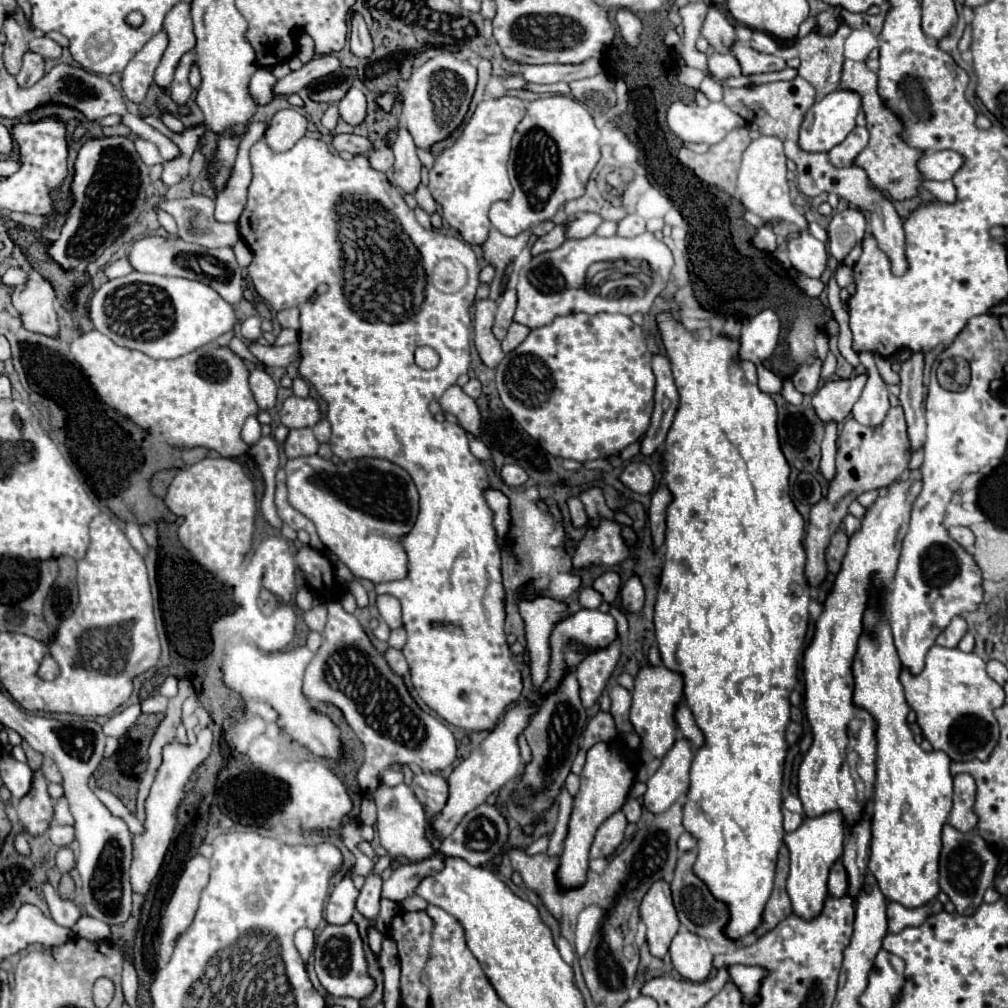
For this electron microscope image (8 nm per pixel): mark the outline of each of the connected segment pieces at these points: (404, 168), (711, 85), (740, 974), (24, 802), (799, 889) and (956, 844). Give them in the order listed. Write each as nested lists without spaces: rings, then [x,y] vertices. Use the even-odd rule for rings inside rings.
[[[403,127],[397,131],[397,139],[393,143],[393,155],[395,155],[395,173],[393,181],[403,193],[415,193],[417,185],[421,183],[421,161],[415,151],[415,143],[411,133]]]
[[[709,77],[703,79],[699,91],[701,91],[709,101],[721,101],[721,99],[723,99],[723,85],[715,83],[715,81],[709,79]]]
[[[731,965],[727,967],[727,971],[733,985],[741,991],[745,1005],[757,1005],[757,1001],[761,1001],[761,981],[769,975],[769,971],[755,965]]]
[[[41,769],[33,775],[31,791],[19,799],[17,815],[31,835],[43,835],[53,819],[53,799],[47,793],[47,781]]]
[[[825,813],[821,817],[805,817],[801,827],[793,833],[787,833],[785,845],[789,847],[789,877],[787,877],[787,893],[791,899],[793,915],[801,919],[815,919],[821,915],[823,901],[827,893],[827,875],[831,865],[843,855],[843,841],[845,841],[845,825],[841,813]]]
[[[945,823],[943,849],[941,849],[941,861],[939,861],[939,887],[955,903],[957,913],[973,915],[977,911],[977,907],[983,903],[985,889],[995,879],[997,863],[999,863],[997,853],[975,831],[961,833],[953,829],[949,823]]]

